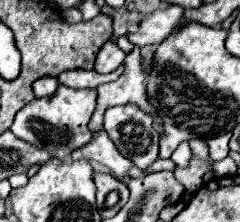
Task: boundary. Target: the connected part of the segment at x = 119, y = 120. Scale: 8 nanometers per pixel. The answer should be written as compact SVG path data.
M117 105L105 111L105 131L119 149L119 153L133 161L135 167L147 169L159 155L159 133L153 129L153 119L143 113L137 105Z

